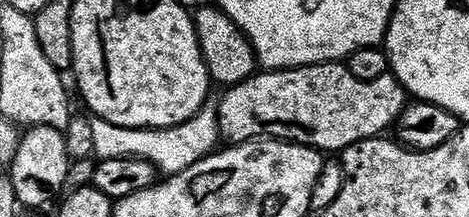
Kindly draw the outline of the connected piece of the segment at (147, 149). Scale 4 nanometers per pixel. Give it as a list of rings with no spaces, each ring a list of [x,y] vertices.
[[[215,104],[204,105],[198,111],[198,115],[194,115],[178,127],[170,127],[169,129],[118,127],[114,123],[106,123],[100,117],[93,116],[90,119],[90,131],[93,132],[94,154],[102,161],[137,157],[143,161],[149,161],[156,168],[157,174],[160,175],[181,173],[194,167],[194,163],[198,163],[203,157],[217,152],[222,138],[216,110]]]

